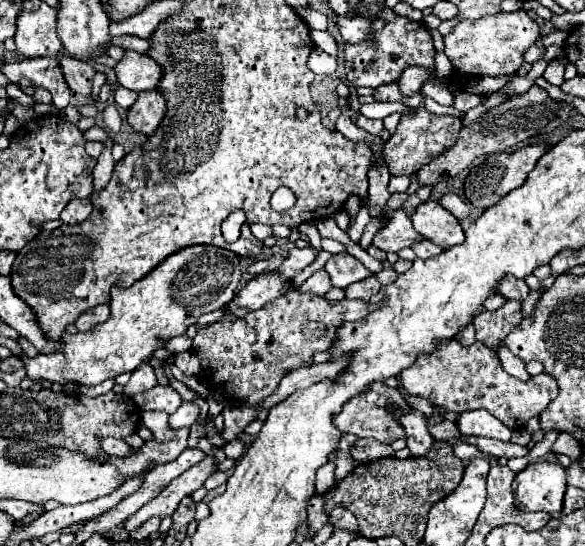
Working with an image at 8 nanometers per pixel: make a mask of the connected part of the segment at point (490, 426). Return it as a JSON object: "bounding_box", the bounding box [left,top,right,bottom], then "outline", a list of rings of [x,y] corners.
{"bounding_box":[456,409,512,441],"outline":[[[484,409],[466,411],[456,421],[462,435],[474,435],[474,437],[494,437],[500,441],[510,441],[512,429],[502,425],[494,415],[490,415]]]}

